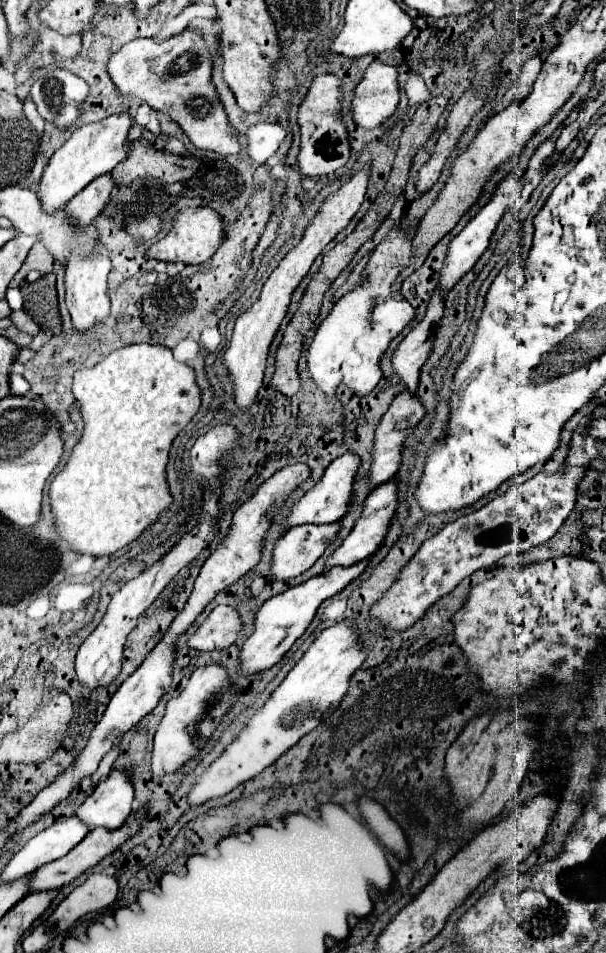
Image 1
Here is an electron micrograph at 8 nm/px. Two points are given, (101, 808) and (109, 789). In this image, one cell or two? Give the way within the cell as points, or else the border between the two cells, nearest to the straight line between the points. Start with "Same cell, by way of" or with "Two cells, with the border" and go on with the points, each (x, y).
Same cell, by way of (108, 799)

